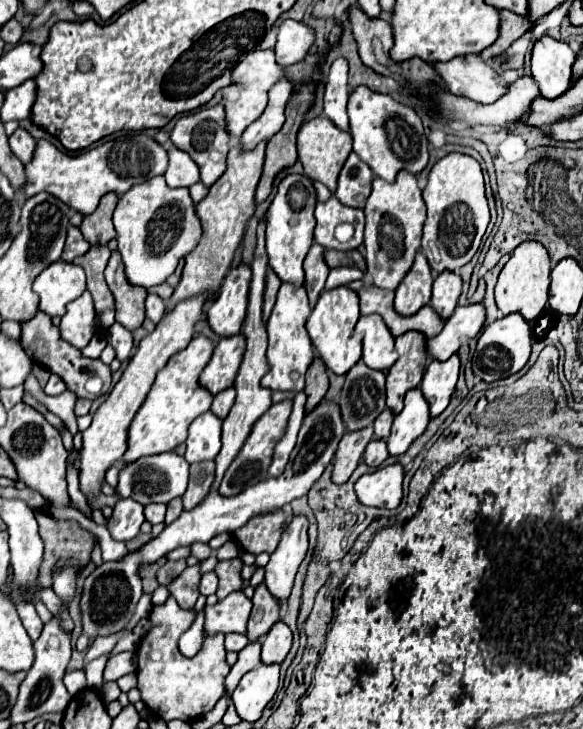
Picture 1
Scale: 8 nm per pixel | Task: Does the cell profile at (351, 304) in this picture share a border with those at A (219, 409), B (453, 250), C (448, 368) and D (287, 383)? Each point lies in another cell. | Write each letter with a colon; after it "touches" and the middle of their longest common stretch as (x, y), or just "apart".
A: apart
B: apart
C: apart
D: touches (309, 335)

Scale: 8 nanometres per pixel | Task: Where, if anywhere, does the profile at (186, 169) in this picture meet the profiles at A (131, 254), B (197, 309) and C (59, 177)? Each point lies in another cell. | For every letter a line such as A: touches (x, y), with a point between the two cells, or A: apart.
A: touches (171, 187)
B: apart
C: touches (168, 160)

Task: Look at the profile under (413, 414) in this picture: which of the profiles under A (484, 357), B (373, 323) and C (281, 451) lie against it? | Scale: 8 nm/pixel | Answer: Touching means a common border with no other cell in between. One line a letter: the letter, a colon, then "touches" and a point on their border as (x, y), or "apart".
A: apart
B: apart
C: apart

